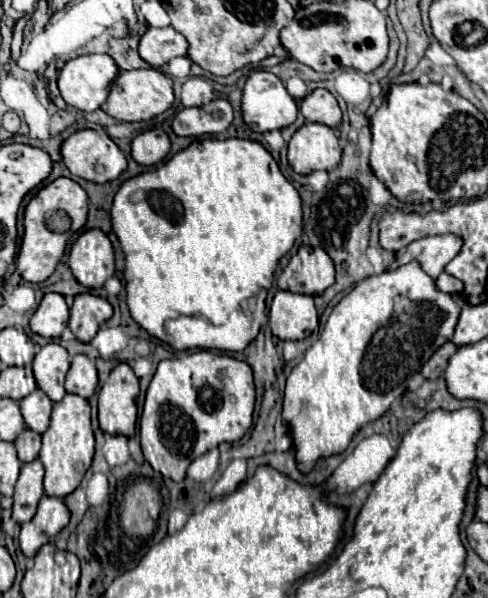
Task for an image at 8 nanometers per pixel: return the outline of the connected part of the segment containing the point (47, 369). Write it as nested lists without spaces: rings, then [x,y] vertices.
[[[50,342],[40,348],[32,362],[34,378],[38,388],[42,388],[54,402],[64,398],[64,378],[70,368],[70,356],[64,346],[58,342]]]

